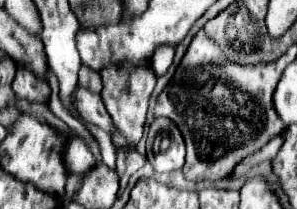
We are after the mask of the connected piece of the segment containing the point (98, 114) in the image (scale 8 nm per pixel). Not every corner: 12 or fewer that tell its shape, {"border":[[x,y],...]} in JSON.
{"border":[[77,92],[77,112],[89,124],[115,134],[99,94]]}

